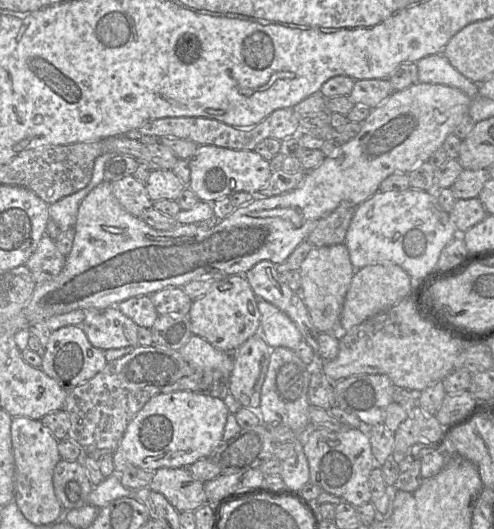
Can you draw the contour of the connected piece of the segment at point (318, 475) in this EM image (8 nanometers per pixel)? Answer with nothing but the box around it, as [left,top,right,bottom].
[303,422,381,507]

